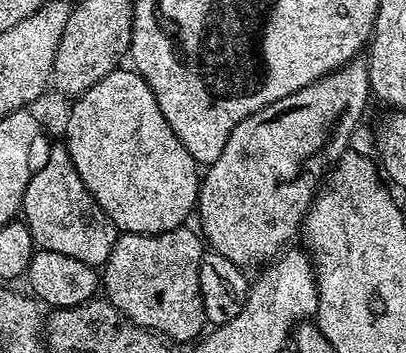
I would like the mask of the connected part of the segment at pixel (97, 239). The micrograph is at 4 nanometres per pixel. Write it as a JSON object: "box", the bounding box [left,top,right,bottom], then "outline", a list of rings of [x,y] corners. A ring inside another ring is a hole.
{"box":[21,145,119,269],"outline":[[[58,145],[46,157],[45,164],[34,170],[21,202],[21,211],[23,222],[38,248],[67,253],[67,257],[75,257],[75,261],[83,261],[94,269],[100,268],[111,257],[111,249],[119,234],[117,226],[91,197],[87,185],[83,185],[64,146]]]}

